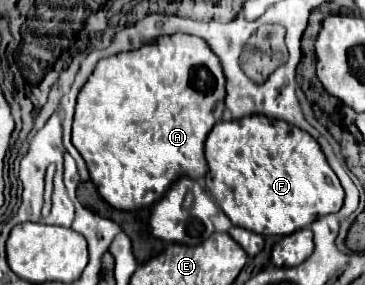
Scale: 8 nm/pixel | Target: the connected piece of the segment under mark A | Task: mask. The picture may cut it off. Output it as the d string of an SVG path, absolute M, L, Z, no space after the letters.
M189 34L161 36L139 50L103 58L79 92L71 136L73 146L85 158L91 180L103 200L117 210L131 212L153 206L161 196L165 196L169 184L181 176L193 180L203 178L207 174L203 154L205 138L221 120L225 108L225 82L217 54L203 38Z

